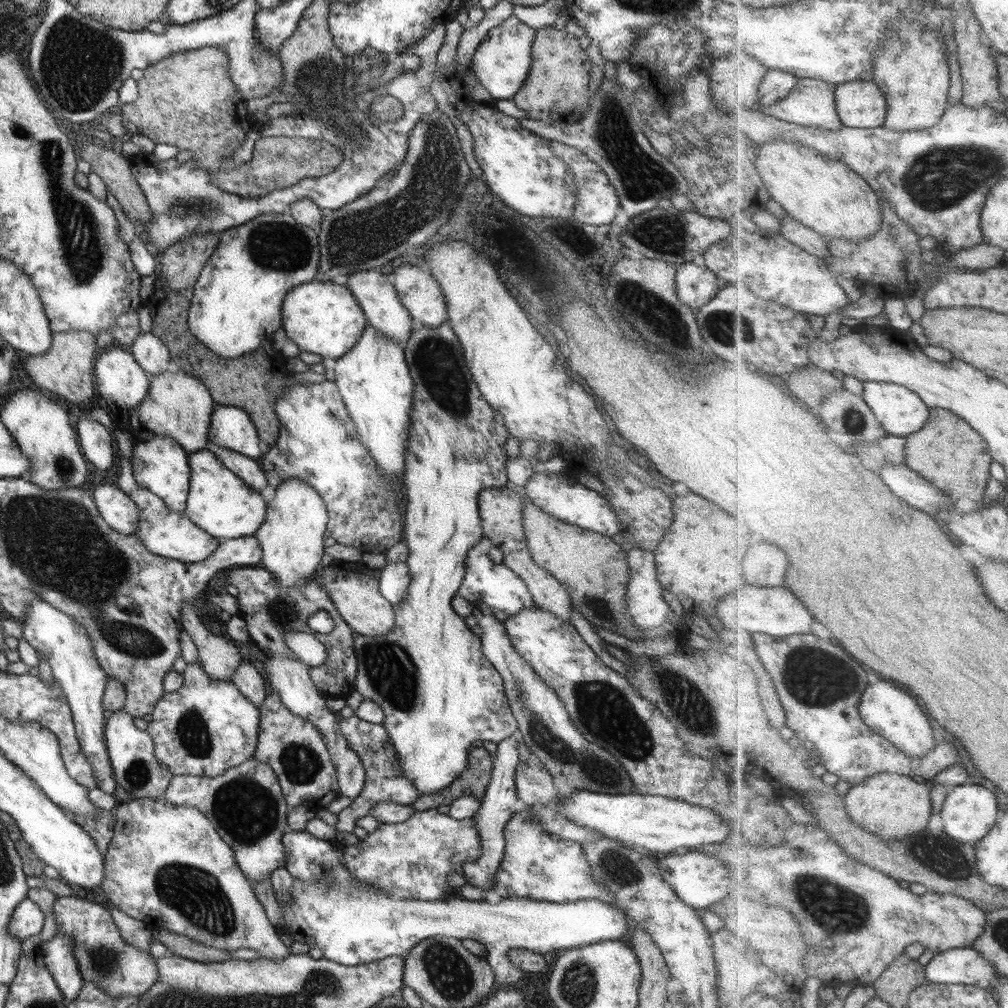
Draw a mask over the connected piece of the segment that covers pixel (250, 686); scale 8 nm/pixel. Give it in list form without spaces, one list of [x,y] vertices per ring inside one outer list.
[[[246,656],[241,665],[236,668],[236,673],[232,675],[232,684],[254,705],[260,706],[266,696],[265,675],[249,658]]]

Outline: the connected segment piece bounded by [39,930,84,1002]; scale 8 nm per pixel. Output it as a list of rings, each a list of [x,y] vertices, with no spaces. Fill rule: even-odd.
[[[61,930],[49,942],[40,942],[43,961],[56,981],[56,986],[62,991],[65,1000],[74,1000],[83,987],[82,975],[72,951],[74,939]]]

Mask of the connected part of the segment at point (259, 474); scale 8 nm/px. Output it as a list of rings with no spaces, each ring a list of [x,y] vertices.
[[[208,441],[206,448],[213,452],[212,454],[222,462],[223,466],[226,466],[253,490],[262,492],[268,486],[267,474],[262,470],[259,460],[248,458],[229,448],[214,445],[212,441]]]

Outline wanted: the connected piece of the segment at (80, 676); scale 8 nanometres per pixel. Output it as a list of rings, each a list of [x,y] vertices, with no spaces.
[[[35,600],[31,604],[27,604],[27,617],[20,620],[20,623],[23,627],[22,638],[49,662],[50,675],[62,687],[71,708],[76,738],[93,768],[95,778],[97,778],[95,780],[97,788],[106,794],[114,794],[117,782],[112,779],[113,768],[106,741],[104,741],[106,716],[104,716],[105,708],[102,704],[102,697],[109,677],[96,660],[92,641],[86,628],[83,628],[71,616],[64,614],[43,600]]]

